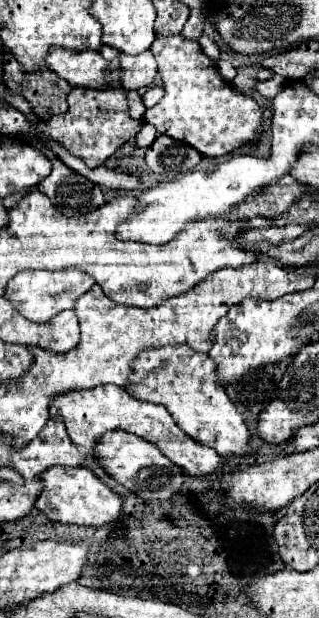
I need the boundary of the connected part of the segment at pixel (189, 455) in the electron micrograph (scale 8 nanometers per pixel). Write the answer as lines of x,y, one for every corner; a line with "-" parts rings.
99,385
95,389
79,391
79,393
61,393
59,397
55,397
55,401
51,401
49,417
63,419
63,423
67,427
67,435
71,437
71,441
79,447
79,451
87,459
93,459
93,447
105,431
121,429
127,433
135,433
135,435
143,437
145,441
151,441
153,445
157,445
163,455
167,455
175,465
179,465
193,477
207,477
215,471
215,467
221,467
221,457
217,455
217,451
211,447
199,445
187,433
183,433
175,425
173,417
169,415
169,411
163,405
137,401
137,399
129,397
129,393
125,389
119,389
115,385

